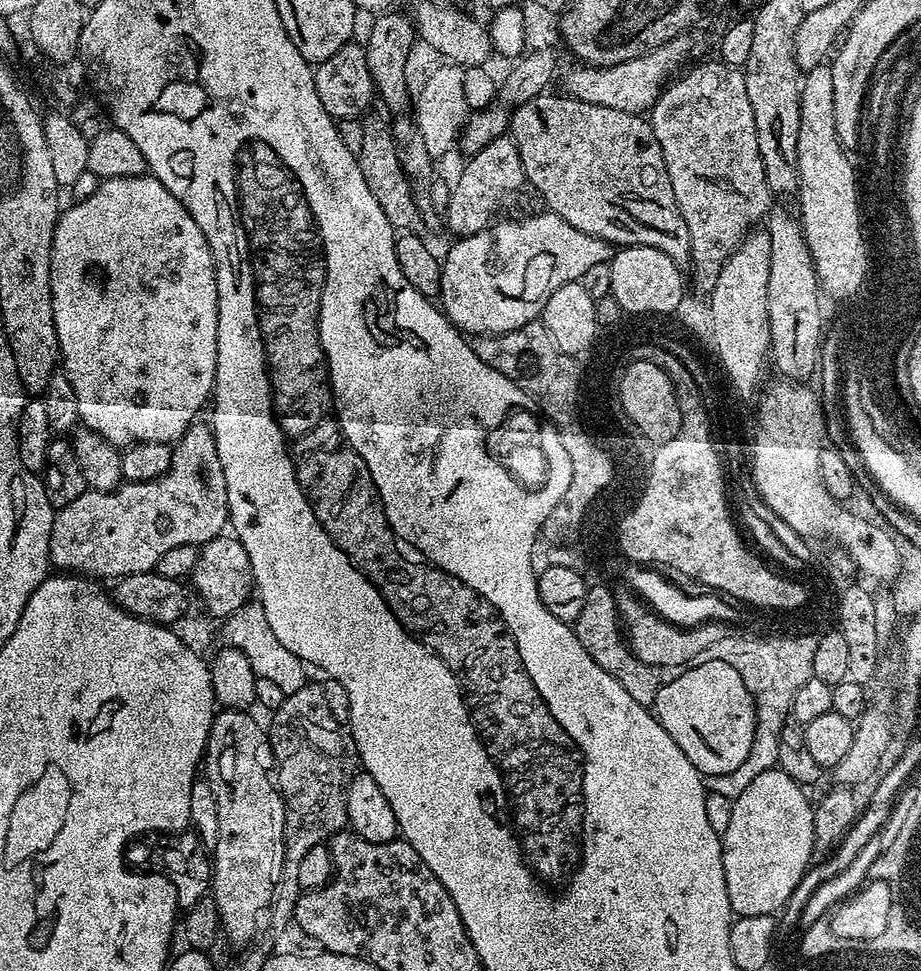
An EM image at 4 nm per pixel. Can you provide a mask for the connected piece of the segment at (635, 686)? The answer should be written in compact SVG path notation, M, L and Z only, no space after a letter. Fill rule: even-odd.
M596 582L589 587L586 594L586 606L582 606L582 614L578 614L574 622L578 642L582 642L586 654L590 654L590 658L594 658L594 662L598 662L598 666L602 666L606 674L614 677L622 686L622 690L626 690L626 694L634 698L634 702L645 706L655 705L656 695L662 683L661 673L651 668L646 662L639 660L628 647L620 623L620 611L616 605L616 592L602 583Z

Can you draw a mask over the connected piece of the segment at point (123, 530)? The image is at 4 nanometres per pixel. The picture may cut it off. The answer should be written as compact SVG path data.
M193 423L172 448L172 465L163 476L150 481L124 482L110 492L85 490L78 498L74 498L74 502L70 502L70 506L59 509L50 538L48 558L51 567L64 574L79 574L85 578L123 578L133 576L136 572L153 571L162 554L174 550L174 546L202 546L221 535L230 524L226 482L220 460L213 459L212 465L204 468L208 464L208 456L210 460L214 441L211 427L207 423L200 423Z

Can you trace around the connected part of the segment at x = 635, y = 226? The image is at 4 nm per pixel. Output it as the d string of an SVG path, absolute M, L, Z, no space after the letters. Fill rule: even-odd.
M541 94L535 96L530 102L518 106L512 114L510 121L510 135L518 146L518 154L522 158L524 178L527 183L536 190L537 194L544 199L543 207L549 212L558 214L570 222L576 230L582 230L591 236L600 236L614 246L627 246L637 248L646 246L654 250L662 250L675 263L681 266L691 261L691 238L683 218L682 210L679 209L678 199L674 196L674 186L670 182L670 174L666 170L666 162L662 158L662 146L658 146L658 138L654 138L654 130L651 123L643 115L622 110L610 110L610 106L594 106L590 102L574 100L567 94L560 96L548 96Z

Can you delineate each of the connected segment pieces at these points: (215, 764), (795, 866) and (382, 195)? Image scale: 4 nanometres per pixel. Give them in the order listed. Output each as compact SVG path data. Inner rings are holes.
M217 711L216 718L212 722L212 729L208 735L208 746L206 749L206 768L208 764L208 773L206 779L213 790L214 798L217 799L218 814L218 838L214 851L211 853L212 862L212 886L210 889L210 898L216 904L216 909L220 915L220 930L223 939L228 939L232 944L244 946L253 939L256 927L260 924L260 915L267 913L271 909L273 899L276 895L276 883L284 875L284 799L280 797L280 789L276 787L274 779L274 761L272 758L272 747L268 741L268 733L247 711Z
M779 767L766 770L762 774L758 774L758 778L754 778L754 782L750 782L750 786L746 786L746 790L742 790L742 794L738 794L736 799L732 801L732 809L730 810L730 826L726 826L726 830L722 833L722 862L724 863L724 873L726 874L726 894L730 898L730 906L736 916L772 916L779 913L787 904L791 894L801 887L800 879L804 876L804 871L808 868L808 863L812 860L812 854L816 849L815 836L815 814L813 812L814 804L808 801L805 789L798 782L794 782L794 778L790 778Z
M368 114L363 117L362 150L358 153L362 178L366 178L366 186L370 186L370 194L374 194L378 206L382 206L382 214L392 223L393 229L401 233L421 231L421 220L418 206L411 197L410 184L399 162L398 144L394 139L394 132L388 129L386 121L378 116Z

